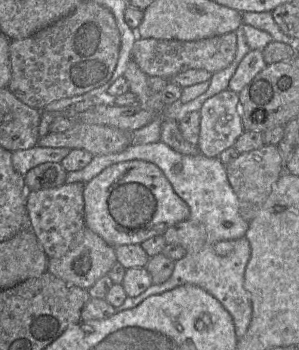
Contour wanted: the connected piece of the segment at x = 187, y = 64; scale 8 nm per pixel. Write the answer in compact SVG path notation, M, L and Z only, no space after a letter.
M234 32L202 40L180 41L177 39L138 38L132 47L132 60L148 76L170 79L192 69L203 69L212 74L227 67L234 59L237 37Z

